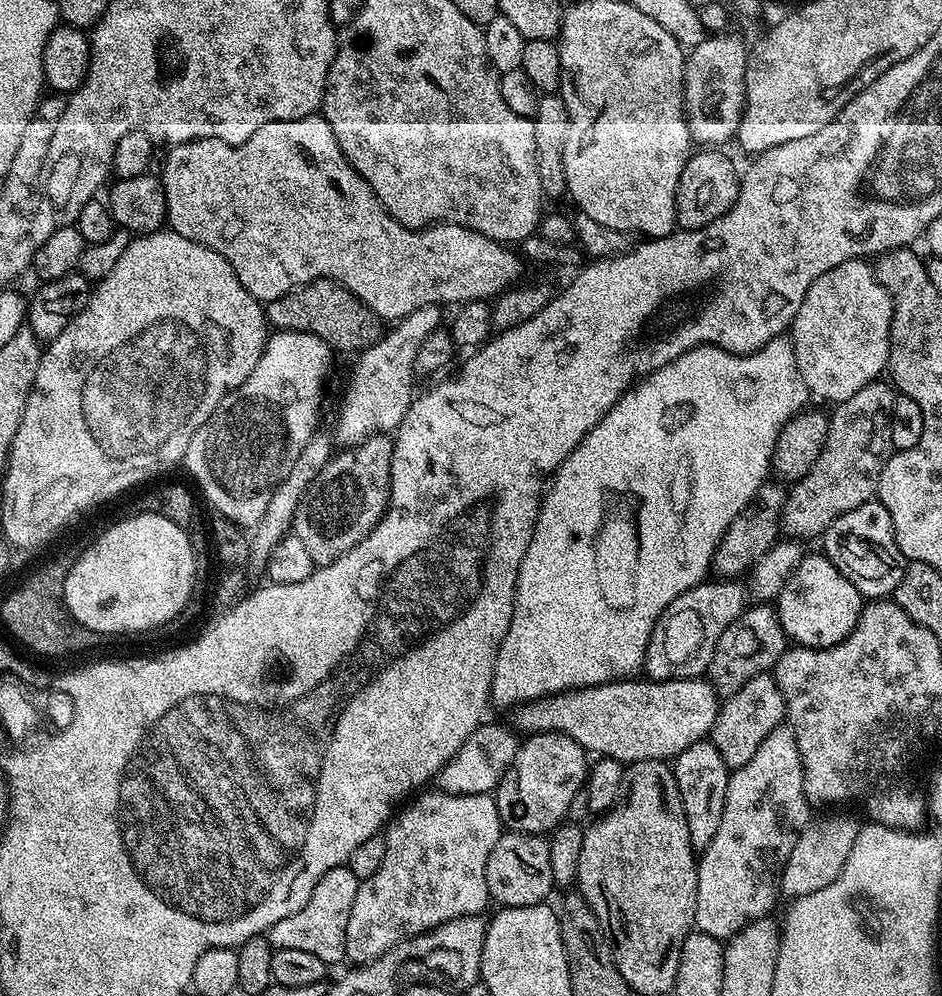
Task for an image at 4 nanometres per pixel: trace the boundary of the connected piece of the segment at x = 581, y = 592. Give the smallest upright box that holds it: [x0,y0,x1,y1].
[491,335,810,710]

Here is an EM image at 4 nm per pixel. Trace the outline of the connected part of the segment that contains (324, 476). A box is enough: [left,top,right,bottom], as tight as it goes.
[291,434,393,566]

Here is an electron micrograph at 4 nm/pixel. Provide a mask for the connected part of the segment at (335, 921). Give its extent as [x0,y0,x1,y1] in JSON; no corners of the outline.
[266,866,359,966]

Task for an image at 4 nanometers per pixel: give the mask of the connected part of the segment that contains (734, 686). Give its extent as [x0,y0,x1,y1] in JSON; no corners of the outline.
[710,602,790,698]

